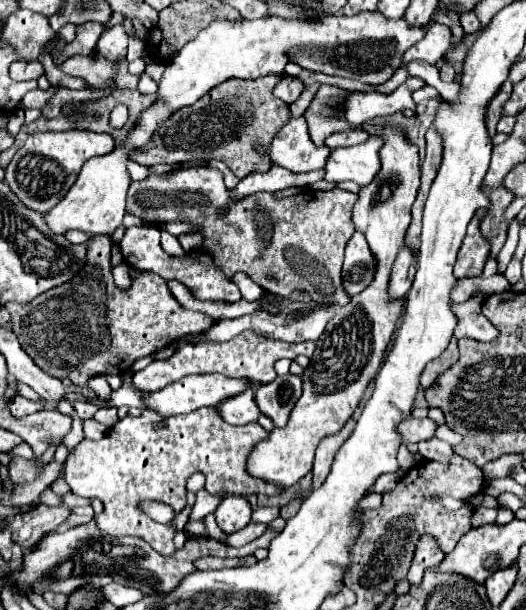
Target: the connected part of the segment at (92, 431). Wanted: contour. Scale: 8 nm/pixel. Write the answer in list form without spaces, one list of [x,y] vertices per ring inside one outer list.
[[[86,419],[84,421],[84,433],[88,439],[102,439],[106,435],[108,427],[104,427],[102,423],[98,423],[96,419]]]

